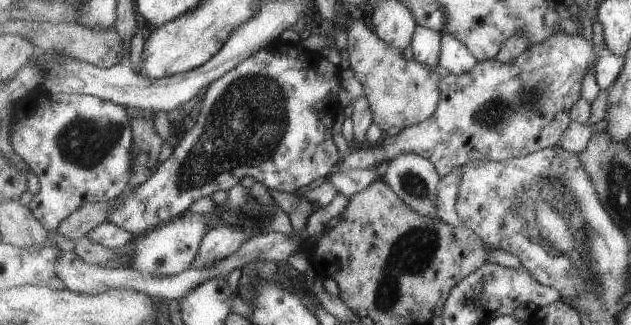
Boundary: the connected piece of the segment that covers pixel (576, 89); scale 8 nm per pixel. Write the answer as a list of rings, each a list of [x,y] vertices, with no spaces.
[[[565,30],[555,32],[543,44],[530,46],[513,64],[503,64],[500,60],[479,61],[479,64],[457,76],[445,72],[439,86],[442,99],[431,118],[421,124],[402,129],[398,135],[387,136],[381,144],[352,147],[352,152],[339,164],[341,170],[380,169],[397,156],[419,154],[430,160],[444,177],[455,168],[471,164],[475,160],[503,162],[513,157],[527,156],[541,149],[553,148],[572,123],[571,110],[581,98],[583,80],[595,62],[595,42],[583,38],[581,33],[568,34]]]

